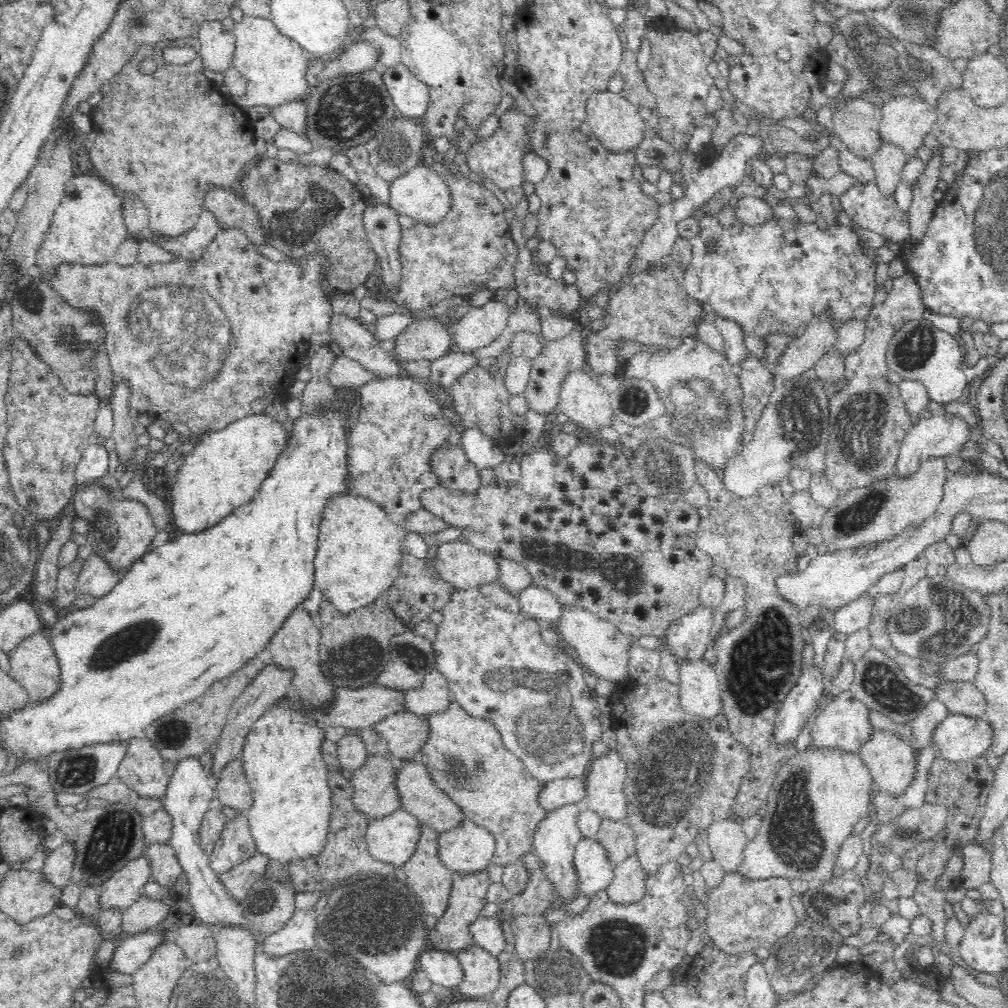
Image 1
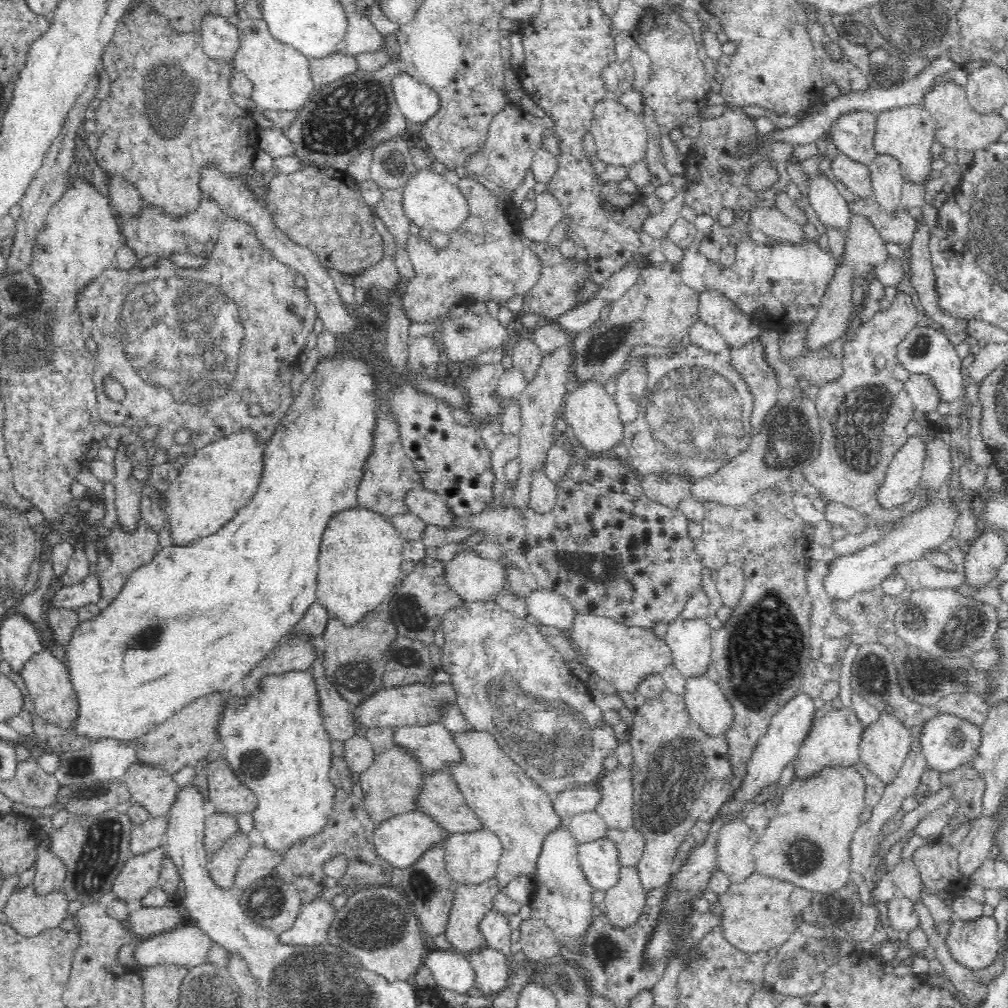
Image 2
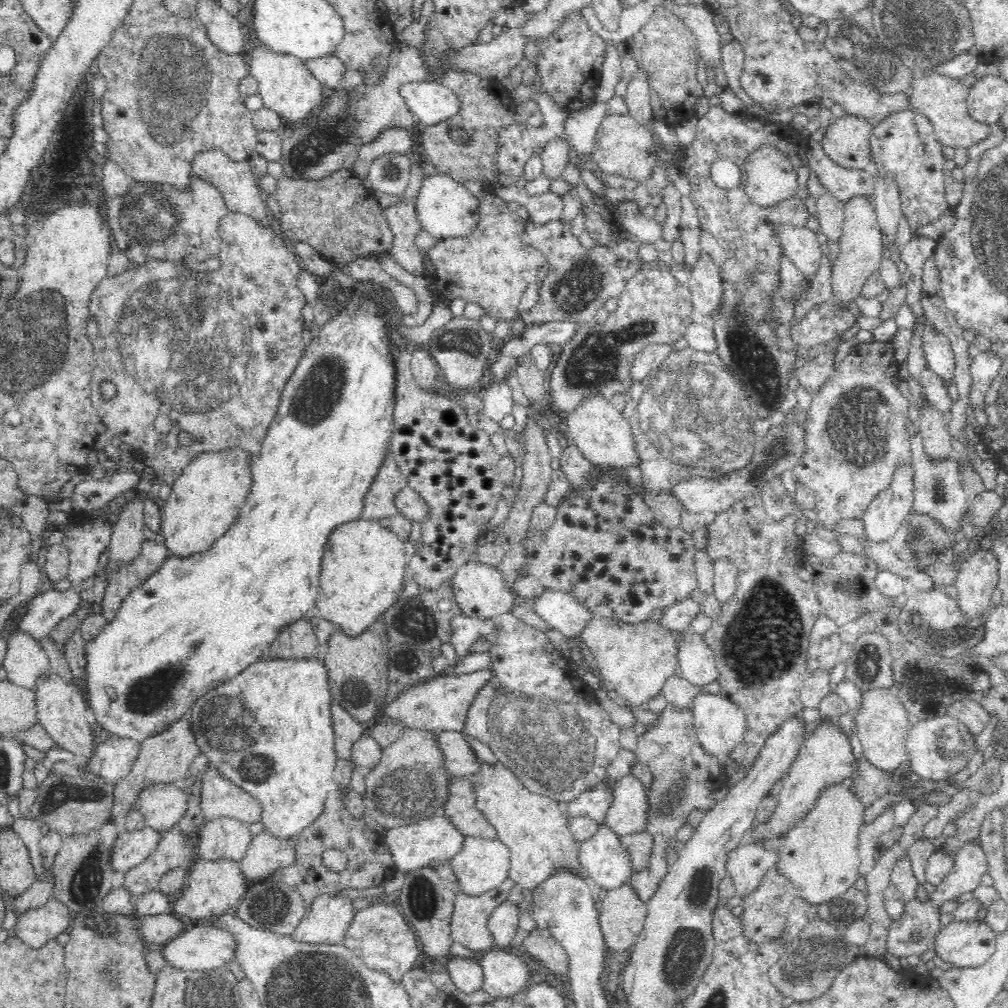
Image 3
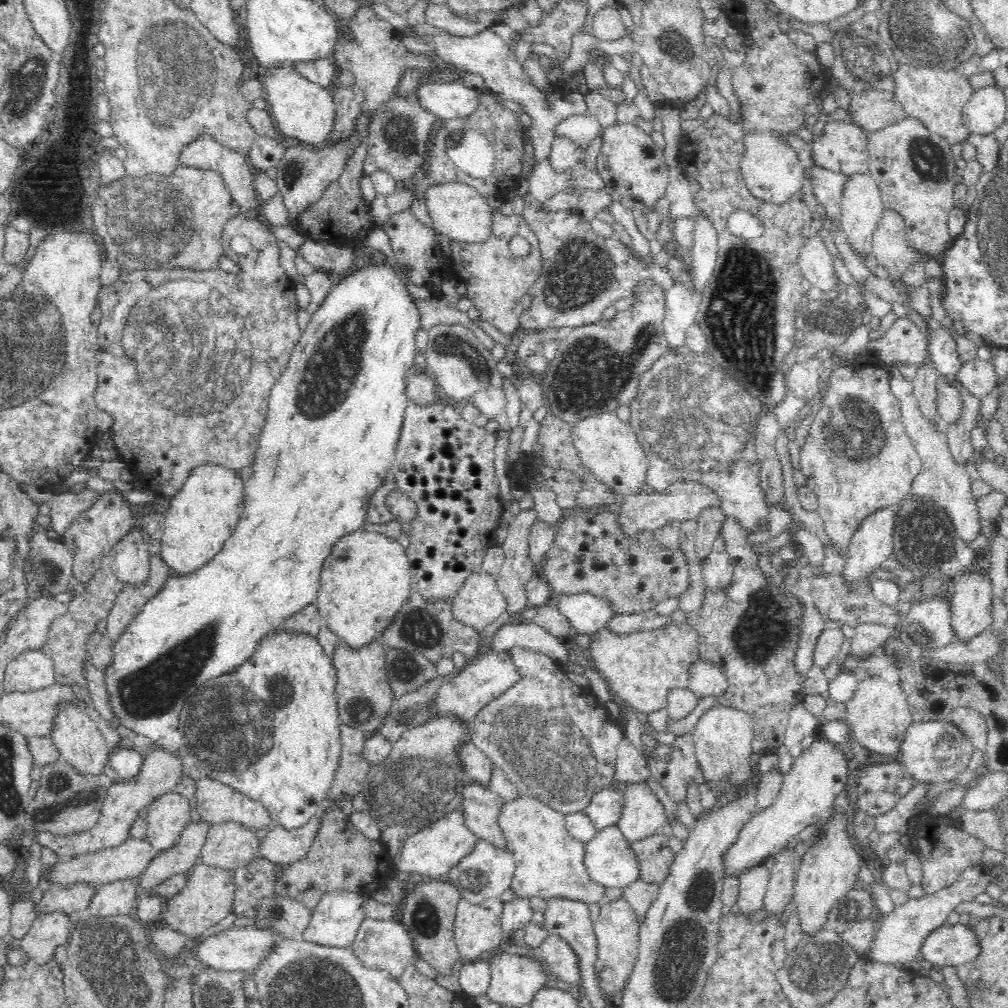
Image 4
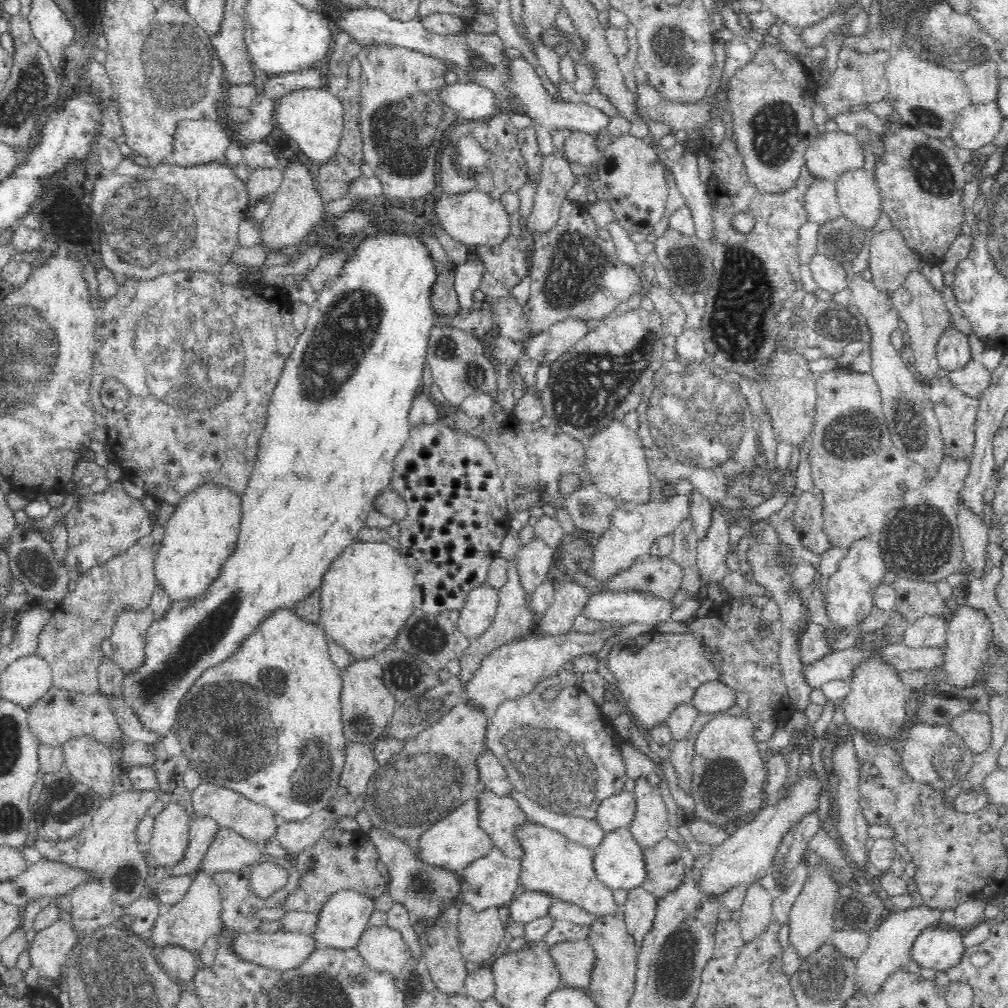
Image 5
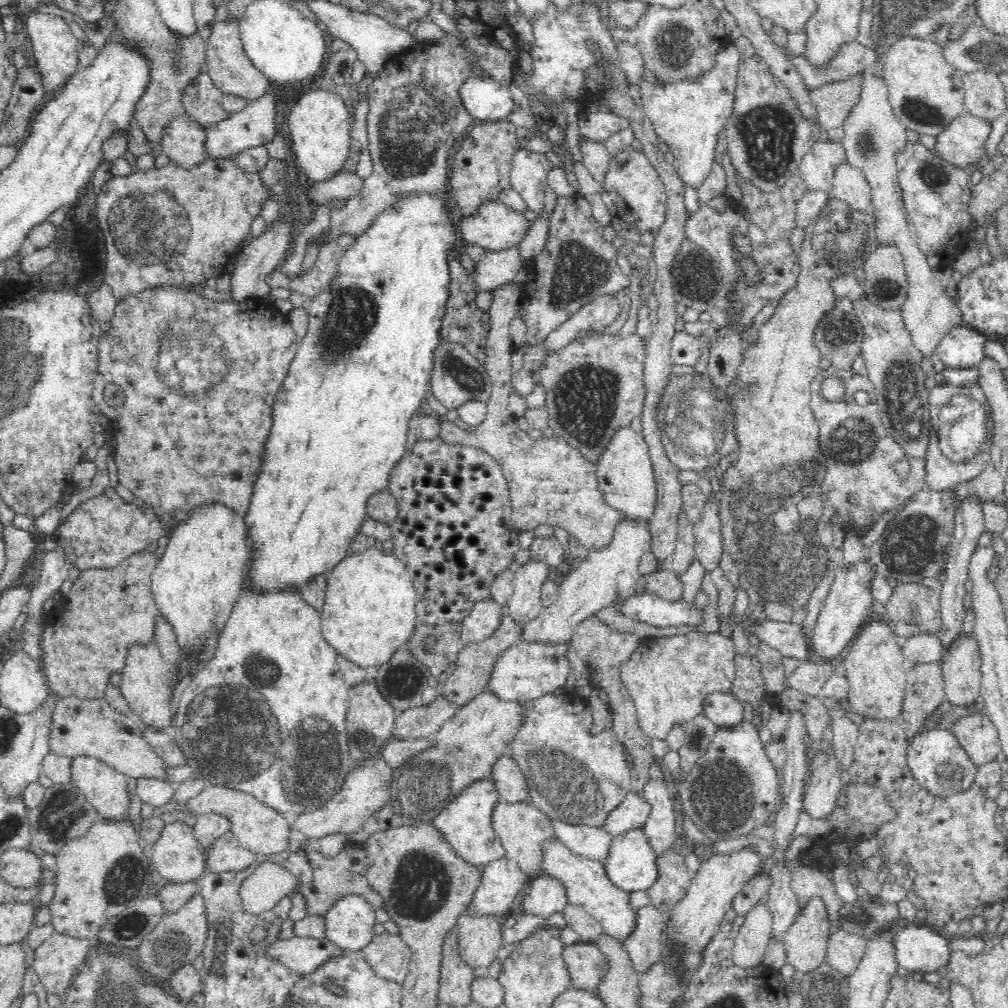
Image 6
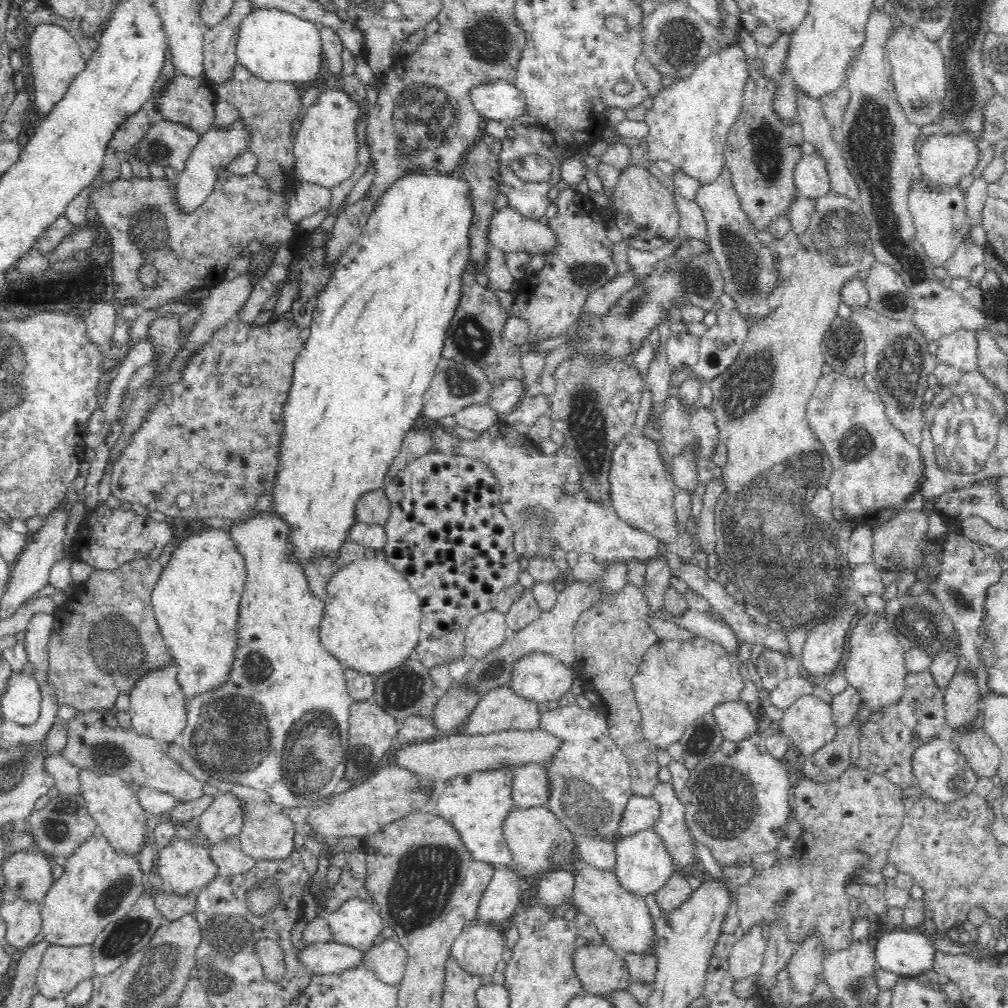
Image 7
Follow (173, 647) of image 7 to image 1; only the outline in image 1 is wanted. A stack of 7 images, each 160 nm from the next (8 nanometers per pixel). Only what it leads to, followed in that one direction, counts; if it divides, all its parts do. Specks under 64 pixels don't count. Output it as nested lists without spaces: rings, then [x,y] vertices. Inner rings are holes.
[[[252,412],[250,416],[240,418],[222,430],[210,432],[208,437],[196,444],[169,483],[173,500],[168,507],[178,528],[188,534],[200,532],[232,514],[234,508],[239,508],[253,501],[260,491],[262,482],[268,478],[270,470],[278,462],[280,454],[283,454],[284,450],[288,448],[288,441],[293,436],[290,427],[290,422],[283,423],[272,416]]]

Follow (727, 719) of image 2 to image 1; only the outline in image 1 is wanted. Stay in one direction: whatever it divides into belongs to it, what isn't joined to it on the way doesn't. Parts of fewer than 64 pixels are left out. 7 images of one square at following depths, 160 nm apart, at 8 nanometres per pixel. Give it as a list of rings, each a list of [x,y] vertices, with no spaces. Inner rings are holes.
[[[703,658],[679,663],[679,704],[686,713],[710,718],[720,712],[720,686],[713,665]]]

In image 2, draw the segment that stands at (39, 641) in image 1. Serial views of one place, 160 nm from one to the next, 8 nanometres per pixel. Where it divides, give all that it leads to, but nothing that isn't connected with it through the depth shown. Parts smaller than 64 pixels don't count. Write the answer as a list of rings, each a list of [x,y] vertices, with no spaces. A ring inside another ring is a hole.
[[[44,649],[42,652],[32,653],[21,666],[19,674],[20,678],[24,680],[28,696],[30,696],[32,706],[38,716],[62,730],[70,730],[71,722],[77,715],[77,698],[60,652],[50,652],[50,650]]]

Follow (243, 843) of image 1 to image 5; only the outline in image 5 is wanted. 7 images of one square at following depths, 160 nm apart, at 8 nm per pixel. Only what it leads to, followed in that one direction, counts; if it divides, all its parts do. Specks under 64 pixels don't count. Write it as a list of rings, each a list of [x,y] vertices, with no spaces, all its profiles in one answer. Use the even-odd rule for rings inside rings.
[[[203,870],[194,873],[192,886],[180,902],[174,906],[162,909],[153,928],[150,930],[150,941],[154,950],[166,946],[166,944],[180,944],[186,950],[195,952],[201,949],[208,938],[217,936],[224,928],[223,905],[220,896],[221,887],[215,880],[214,874],[208,874]]]

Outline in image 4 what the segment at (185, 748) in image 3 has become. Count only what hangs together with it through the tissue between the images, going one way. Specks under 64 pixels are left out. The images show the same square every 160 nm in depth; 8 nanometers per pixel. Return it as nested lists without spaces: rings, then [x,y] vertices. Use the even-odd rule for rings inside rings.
[[[154,744],[152,750],[146,752],[139,771],[134,776],[126,781],[116,781],[115,784],[107,788],[102,810],[100,810],[100,818],[94,825],[94,830],[88,829],[86,830],[88,834],[72,836],[66,850],[70,854],[76,854],[76,852],[86,852],[86,850],[98,850],[98,848],[103,850],[126,842],[130,838],[129,830],[133,822],[139,817],[139,811],[158,795],[179,789],[178,784],[182,782],[182,776],[184,776],[182,754]]]

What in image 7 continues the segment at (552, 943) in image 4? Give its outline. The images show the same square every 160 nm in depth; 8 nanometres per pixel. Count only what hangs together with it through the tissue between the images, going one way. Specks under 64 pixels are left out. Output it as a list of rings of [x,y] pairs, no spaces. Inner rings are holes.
[[[605,943],[576,946],[572,960],[573,969],[585,992],[608,996],[609,992],[626,990],[631,984],[622,954]]]

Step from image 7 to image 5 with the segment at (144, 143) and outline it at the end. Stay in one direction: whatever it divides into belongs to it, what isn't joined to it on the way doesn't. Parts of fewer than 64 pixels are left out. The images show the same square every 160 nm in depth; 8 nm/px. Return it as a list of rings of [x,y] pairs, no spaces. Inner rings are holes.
[[[208,119],[184,120],[176,126],[171,161],[182,167],[192,167],[218,162],[236,170],[226,158],[232,140],[221,123]]]

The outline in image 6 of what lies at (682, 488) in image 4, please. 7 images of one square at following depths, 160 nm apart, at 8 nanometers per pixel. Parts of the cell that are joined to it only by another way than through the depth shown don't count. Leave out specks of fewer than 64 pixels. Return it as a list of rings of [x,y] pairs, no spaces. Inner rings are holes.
[[[622,514],[613,528],[612,538],[600,550],[588,550],[588,556],[577,563],[575,570],[559,582],[556,605],[542,608],[540,614],[523,625],[524,640],[539,640],[548,644],[571,640],[576,626],[605,606],[613,606],[622,597],[634,594],[640,588],[638,573],[640,558],[652,549],[652,531],[648,520],[638,520]]]

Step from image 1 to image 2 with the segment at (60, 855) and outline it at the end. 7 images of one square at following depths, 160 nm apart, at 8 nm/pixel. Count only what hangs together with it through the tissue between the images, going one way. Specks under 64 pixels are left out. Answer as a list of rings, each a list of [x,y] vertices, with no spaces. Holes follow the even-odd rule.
[[[40,852],[38,870],[36,870],[34,884],[37,892],[46,894],[61,891],[67,876],[67,865],[64,859],[54,856],[48,860],[48,852]]]

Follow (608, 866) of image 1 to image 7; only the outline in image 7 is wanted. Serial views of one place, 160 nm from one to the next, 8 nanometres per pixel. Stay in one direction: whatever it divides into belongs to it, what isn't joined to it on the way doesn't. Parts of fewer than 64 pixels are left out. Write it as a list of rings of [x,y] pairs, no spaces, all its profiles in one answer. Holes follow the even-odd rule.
[[[653,829],[634,832],[634,834],[619,836],[614,840],[616,864],[613,874],[616,876],[620,887],[626,891],[642,895],[654,894],[660,890],[666,880],[678,868],[666,853],[662,839],[654,833]]]

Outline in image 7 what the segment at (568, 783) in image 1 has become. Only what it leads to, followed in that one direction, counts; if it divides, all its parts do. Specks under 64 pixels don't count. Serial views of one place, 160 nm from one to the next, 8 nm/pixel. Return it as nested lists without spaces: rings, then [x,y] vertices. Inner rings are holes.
[[[633,793],[617,822],[617,836],[652,829],[659,817],[659,804],[650,796],[643,797]]]

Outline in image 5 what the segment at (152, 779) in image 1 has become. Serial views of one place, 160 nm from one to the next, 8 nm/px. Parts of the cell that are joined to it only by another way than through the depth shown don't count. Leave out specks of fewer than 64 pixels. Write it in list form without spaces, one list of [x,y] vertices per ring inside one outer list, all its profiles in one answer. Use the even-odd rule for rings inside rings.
[[[168,804],[162,812],[153,818],[152,838],[145,848],[147,856],[153,858],[160,867],[174,866],[176,862],[180,862],[180,859],[184,858],[186,848],[188,848],[188,824],[190,824],[190,820],[188,820],[186,810],[182,806]]]

